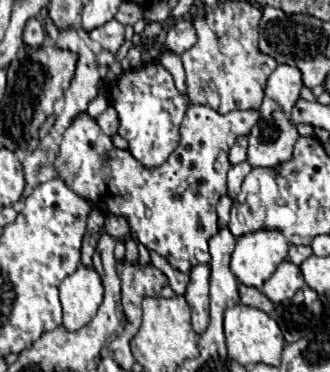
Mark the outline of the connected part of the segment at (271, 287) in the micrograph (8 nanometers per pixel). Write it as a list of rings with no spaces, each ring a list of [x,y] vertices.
[[[282,261],[276,273],[268,281],[264,281],[262,291],[270,301],[282,303],[286,299],[292,299],[294,293],[302,287],[304,287],[304,277],[300,273],[300,267],[290,261]]]

